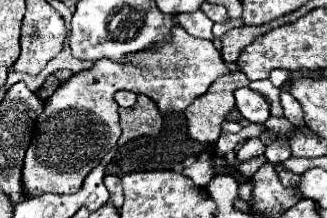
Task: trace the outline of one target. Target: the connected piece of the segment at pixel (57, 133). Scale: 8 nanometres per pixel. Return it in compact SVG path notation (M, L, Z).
M179 24L171 28L169 42L131 54L127 62L103 58L91 70L73 74L45 100L45 108L35 120L35 132L23 164L25 192L73 194L81 188L85 176L116 145L122 133L118 104L113 98L117 90L145 94L161 112L181 112L223 74L229 74L229 68L213 42L187 34Z

